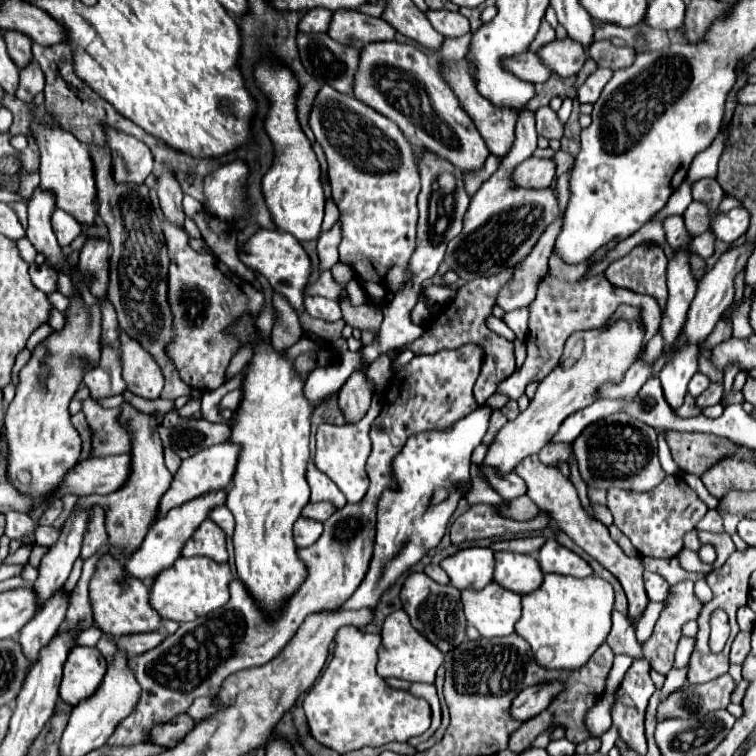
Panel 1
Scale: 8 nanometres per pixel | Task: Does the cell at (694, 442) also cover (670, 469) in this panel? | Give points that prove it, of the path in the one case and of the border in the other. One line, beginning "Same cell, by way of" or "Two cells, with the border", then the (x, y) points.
Two cells, with the border (663, 431), (665, 441), (667, 441), (667, 445), (671, 449), (673, 461), (681, 468), (683, 474)

